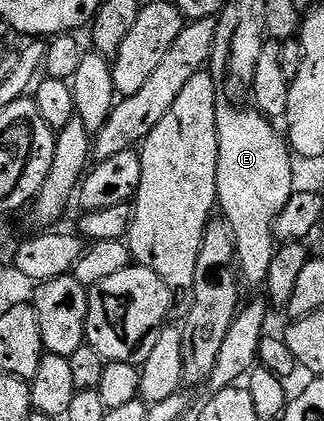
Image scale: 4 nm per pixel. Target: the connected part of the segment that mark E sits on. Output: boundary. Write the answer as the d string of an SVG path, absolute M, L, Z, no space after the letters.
M221 97L215 109L217 130L217 207L228 223L235 249L239 275L246 284L264 284L271 270L271 257L275 257L278 242L273 226L283 213L283 205L293 196L291 148L276 131L274 124L260 111L249 105L238 105L232 98Z

